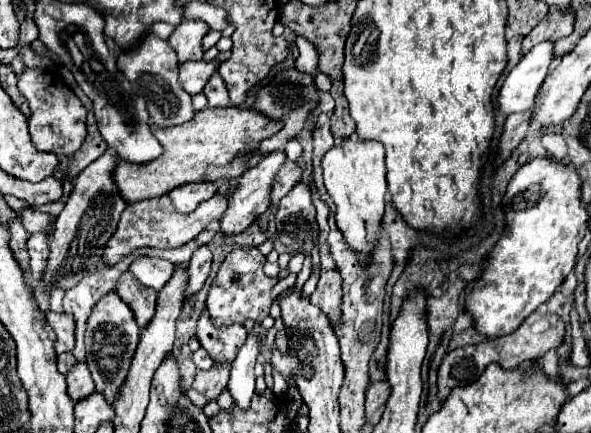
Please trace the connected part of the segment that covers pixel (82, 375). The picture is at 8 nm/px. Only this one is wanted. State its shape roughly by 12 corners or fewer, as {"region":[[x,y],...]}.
{"region":[[85,362],[67,374],[67,394],[79,402],[95,392]]}

